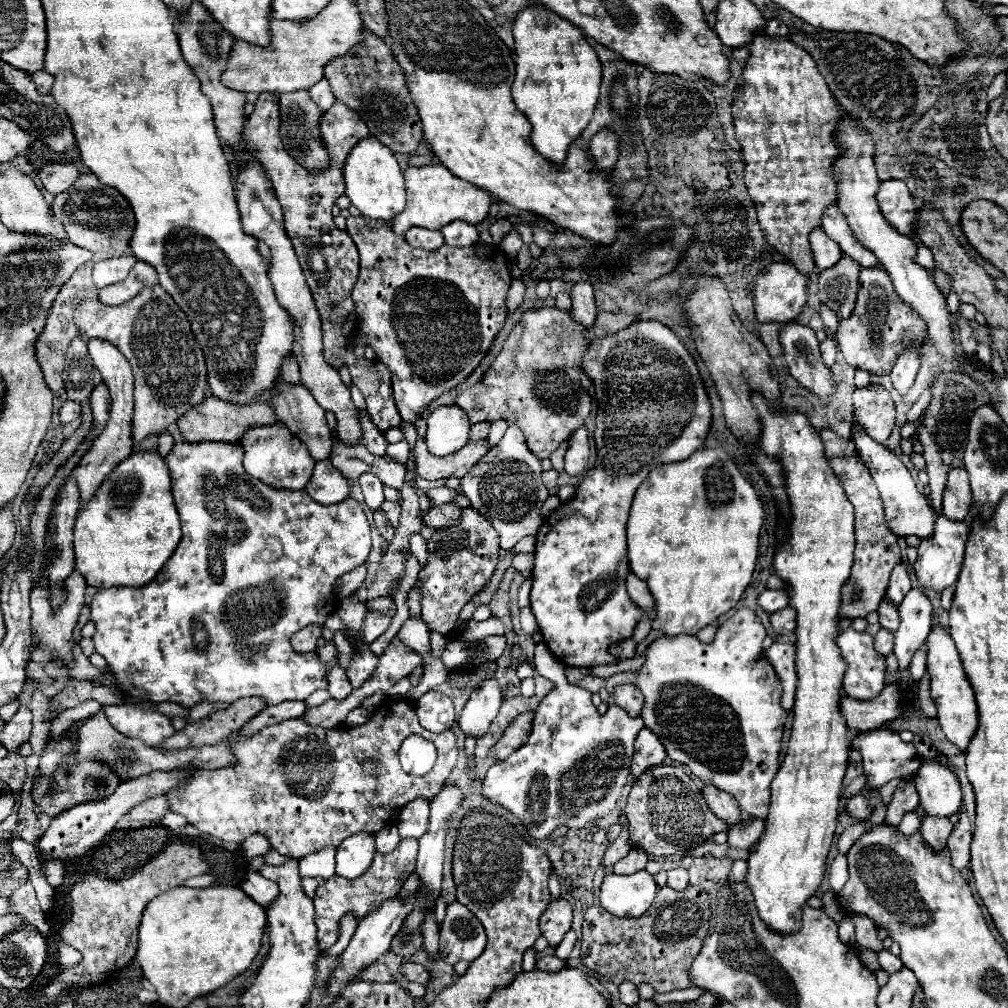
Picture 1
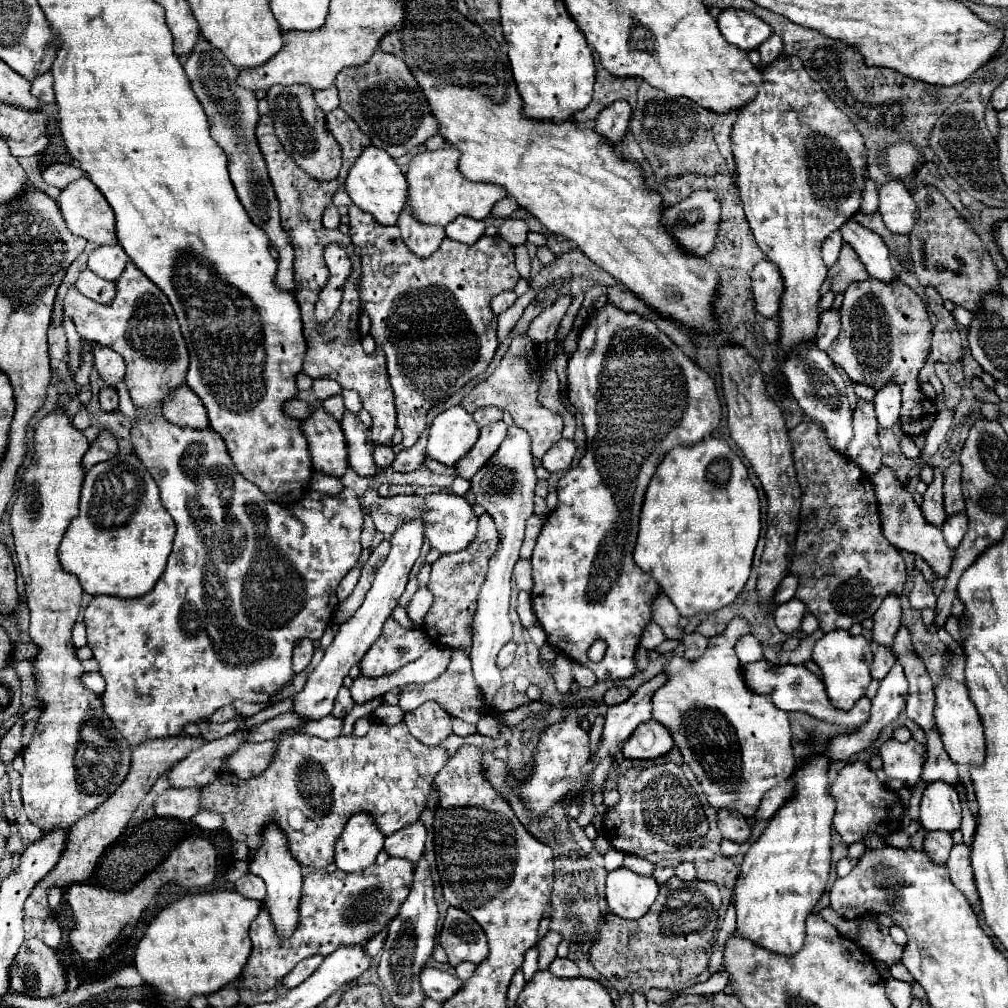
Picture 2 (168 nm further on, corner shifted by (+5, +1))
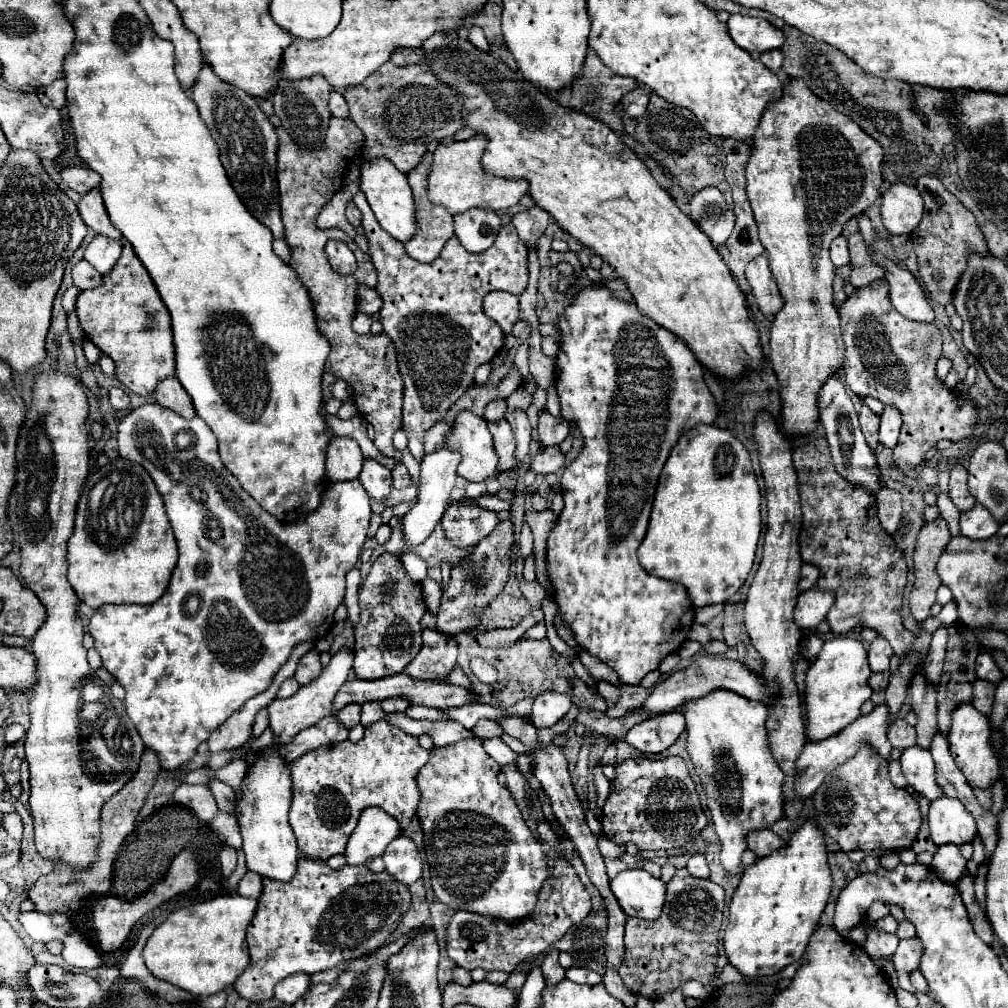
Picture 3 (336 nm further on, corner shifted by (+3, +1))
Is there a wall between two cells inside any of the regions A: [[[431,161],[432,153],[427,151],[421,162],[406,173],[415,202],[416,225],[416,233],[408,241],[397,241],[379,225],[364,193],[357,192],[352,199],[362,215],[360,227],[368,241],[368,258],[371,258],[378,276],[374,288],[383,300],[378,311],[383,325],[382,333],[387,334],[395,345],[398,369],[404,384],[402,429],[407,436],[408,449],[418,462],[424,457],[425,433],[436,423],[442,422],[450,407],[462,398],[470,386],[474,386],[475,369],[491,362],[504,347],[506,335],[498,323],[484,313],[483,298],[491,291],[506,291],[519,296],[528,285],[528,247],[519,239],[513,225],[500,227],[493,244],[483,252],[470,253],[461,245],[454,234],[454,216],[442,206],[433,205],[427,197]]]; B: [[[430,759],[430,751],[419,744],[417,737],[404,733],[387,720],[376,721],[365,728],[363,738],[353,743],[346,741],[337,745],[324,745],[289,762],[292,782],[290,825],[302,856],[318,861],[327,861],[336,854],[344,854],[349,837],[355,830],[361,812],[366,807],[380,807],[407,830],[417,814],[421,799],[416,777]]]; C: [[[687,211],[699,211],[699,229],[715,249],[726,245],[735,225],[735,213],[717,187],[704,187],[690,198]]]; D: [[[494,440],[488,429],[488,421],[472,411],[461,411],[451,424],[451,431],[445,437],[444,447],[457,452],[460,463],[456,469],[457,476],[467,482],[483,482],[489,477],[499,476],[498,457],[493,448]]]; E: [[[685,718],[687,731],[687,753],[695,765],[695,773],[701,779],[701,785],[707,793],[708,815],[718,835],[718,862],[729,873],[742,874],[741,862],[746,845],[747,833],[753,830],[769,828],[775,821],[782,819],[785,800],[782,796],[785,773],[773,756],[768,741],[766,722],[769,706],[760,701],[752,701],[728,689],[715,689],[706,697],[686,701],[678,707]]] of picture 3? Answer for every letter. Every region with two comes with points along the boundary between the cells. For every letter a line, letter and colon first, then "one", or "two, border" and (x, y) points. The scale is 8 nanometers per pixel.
A: two, border (453, 233), (438, 255), (428, 262), (413, 258), (404, 249), (404, 242)
B: one
C: one
D: one
E: one

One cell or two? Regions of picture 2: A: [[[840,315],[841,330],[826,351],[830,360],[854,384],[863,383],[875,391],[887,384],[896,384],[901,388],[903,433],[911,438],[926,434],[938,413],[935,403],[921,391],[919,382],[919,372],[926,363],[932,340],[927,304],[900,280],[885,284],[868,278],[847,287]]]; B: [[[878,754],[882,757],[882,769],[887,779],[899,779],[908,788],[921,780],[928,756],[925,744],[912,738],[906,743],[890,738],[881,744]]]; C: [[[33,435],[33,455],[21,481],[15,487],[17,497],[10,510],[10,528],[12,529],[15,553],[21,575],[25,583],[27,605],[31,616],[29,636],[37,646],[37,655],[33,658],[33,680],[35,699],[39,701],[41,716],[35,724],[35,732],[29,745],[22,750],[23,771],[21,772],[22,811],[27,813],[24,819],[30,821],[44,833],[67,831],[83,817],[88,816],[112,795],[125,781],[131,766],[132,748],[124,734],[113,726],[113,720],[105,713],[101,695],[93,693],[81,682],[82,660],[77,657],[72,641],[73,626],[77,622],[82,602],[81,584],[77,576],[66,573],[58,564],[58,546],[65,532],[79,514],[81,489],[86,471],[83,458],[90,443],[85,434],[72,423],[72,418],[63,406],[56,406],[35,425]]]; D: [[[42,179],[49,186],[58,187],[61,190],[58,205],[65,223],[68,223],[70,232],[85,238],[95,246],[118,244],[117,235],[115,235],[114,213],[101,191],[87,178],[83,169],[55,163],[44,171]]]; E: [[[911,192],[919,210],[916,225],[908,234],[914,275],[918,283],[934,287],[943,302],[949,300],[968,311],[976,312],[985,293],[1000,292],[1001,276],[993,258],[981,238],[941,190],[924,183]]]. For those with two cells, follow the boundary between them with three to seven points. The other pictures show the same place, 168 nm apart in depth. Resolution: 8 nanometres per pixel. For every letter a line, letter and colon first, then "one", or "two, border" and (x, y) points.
A: one
B: one
C: one
D: two, border (85, 176), (72, 181), (61, 191)
E: one

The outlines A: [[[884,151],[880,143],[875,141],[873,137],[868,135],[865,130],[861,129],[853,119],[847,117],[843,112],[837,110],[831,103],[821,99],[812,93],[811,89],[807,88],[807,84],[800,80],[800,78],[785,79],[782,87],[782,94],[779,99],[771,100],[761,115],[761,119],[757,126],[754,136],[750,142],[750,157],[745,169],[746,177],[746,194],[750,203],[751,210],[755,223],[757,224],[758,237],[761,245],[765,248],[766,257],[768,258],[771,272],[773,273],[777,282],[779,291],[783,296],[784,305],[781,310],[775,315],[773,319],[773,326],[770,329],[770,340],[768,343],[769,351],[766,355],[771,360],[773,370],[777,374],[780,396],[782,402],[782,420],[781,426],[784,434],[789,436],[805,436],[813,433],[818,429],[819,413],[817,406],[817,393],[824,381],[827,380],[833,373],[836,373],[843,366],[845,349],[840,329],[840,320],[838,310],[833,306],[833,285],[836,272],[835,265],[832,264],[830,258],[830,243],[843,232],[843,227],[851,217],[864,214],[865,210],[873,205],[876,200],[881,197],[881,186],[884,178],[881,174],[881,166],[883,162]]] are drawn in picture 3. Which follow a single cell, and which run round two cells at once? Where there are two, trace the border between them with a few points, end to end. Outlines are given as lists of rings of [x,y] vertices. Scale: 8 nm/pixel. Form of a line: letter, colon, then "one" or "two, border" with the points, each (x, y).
A: one

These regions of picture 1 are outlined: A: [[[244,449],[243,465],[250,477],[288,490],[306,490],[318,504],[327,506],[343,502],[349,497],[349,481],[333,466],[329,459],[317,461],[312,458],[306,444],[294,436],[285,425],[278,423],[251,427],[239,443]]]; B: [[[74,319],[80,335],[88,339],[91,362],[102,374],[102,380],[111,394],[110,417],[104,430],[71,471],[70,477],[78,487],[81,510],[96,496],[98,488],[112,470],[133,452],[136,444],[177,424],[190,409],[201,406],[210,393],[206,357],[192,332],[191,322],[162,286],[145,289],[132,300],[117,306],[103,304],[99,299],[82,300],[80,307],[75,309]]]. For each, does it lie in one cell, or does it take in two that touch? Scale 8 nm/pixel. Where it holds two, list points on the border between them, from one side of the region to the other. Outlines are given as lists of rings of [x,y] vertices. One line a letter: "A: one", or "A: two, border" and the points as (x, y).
A: two, border (317, 461), (314, 464), (309, 479), (302, 488)
B: two, border (88, 339), (101, 337), (110, 340), (129, 363), (133, 376), (130, 437), (134, 445)

